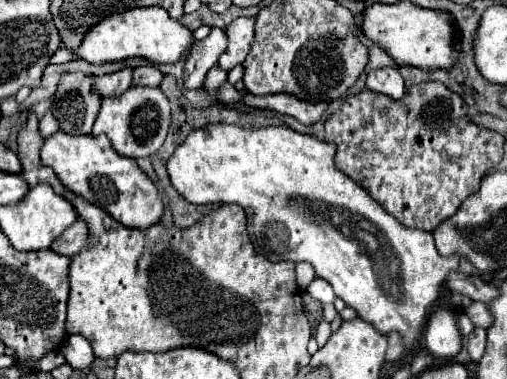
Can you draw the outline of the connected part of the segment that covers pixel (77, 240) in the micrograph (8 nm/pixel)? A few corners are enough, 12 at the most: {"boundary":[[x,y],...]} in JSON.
{"boundary":[[82,219],[68,227],[52,251],[74,257],[88,241],[88,227]]}

